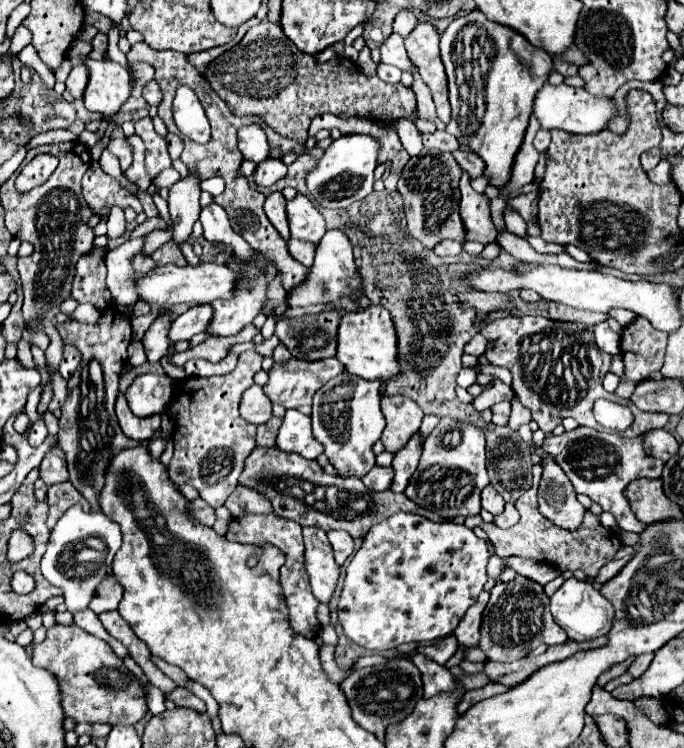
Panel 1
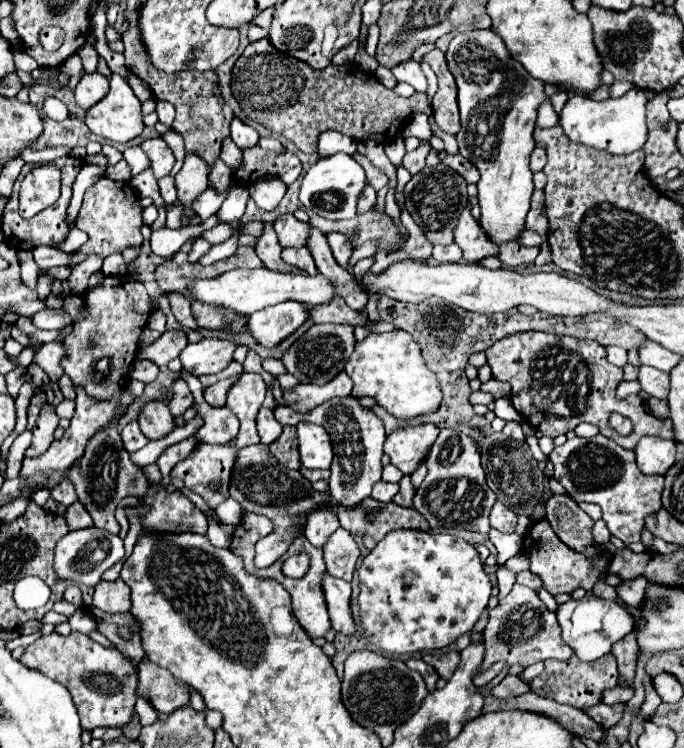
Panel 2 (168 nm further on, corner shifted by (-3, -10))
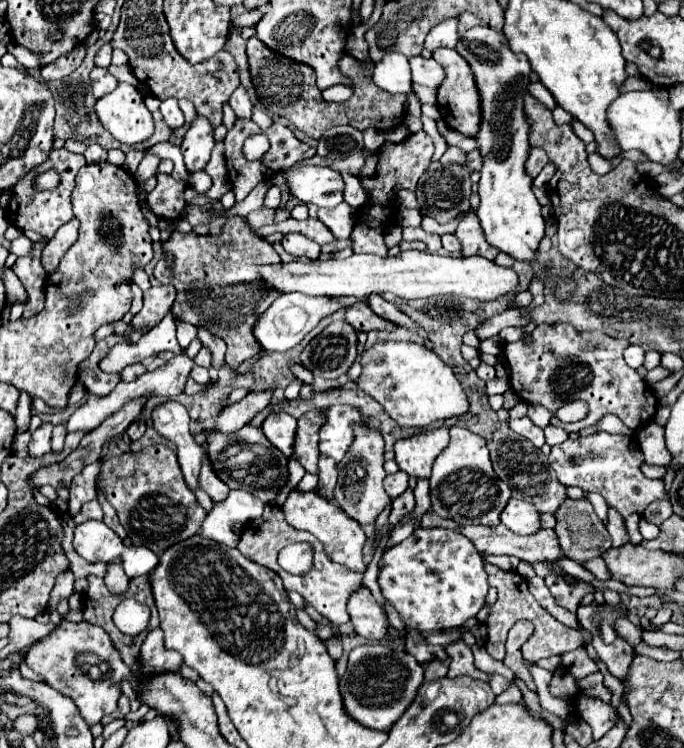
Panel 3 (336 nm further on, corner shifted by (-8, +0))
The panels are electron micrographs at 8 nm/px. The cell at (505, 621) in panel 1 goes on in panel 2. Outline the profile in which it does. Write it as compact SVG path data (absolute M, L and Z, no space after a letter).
M515 584L513 590L489 614L489 622L485 628L485 658L477 672L487 670L491 664L499 660L505 660L511 666L521 664L525 668L535 662L545 662L549 658L569 660L571 656L573 656L571 648L563 644L555 612L549 612L545 608L545 604L537 598L535 590Z

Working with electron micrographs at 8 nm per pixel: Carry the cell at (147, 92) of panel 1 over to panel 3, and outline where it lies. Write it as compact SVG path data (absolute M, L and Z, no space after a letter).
M166 98L166 100L160 104L160 112L162 112L166 124L168 124L172 130L184 124L184 114L182 114L176 98Z

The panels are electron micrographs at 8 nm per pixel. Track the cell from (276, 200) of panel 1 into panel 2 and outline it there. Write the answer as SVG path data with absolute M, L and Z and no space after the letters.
M293 214L279 216L275 220L273 228L275 228L283 248L289 248L289 246L307 246L307 232L311 232L311 228L305 222L299 222Z

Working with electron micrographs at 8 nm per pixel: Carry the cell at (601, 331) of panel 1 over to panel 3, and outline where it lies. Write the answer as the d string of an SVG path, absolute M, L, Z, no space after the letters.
M630 344L630 346L624 350L624 360L626 360L628 366L640 368L642 362L644 362L644 350L642 350L638 344Z

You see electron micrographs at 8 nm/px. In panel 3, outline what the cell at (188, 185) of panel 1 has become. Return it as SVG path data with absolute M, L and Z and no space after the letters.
M196 118L192 126L188 128L184 140L182 140L182 154L184 154L184 164L186 170L200 172L206 168L210 160L210 152L214 148L214 136L212 136L212 126L206 118Z

